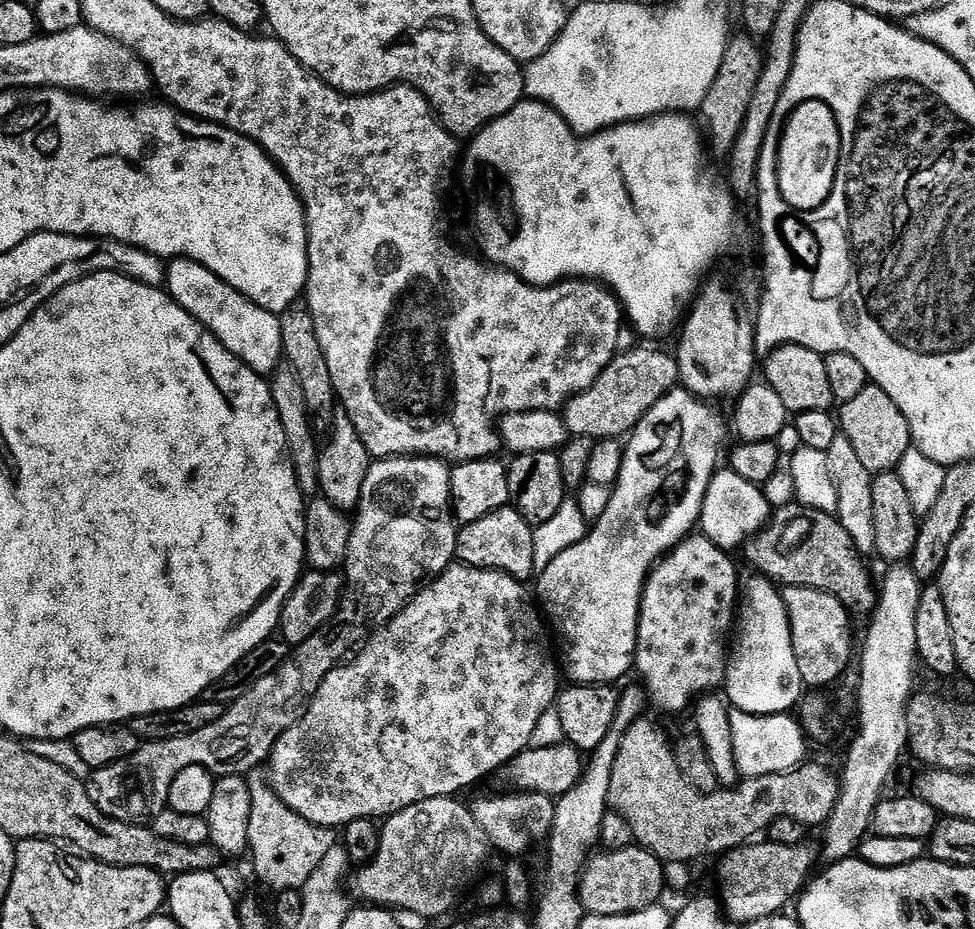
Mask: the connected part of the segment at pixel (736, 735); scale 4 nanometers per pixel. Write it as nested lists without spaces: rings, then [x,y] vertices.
[[[733,711],[728,722],[732,731],[732,749],[736,755],[739,775],[744,778],[788,772],[805,763],[809,741],[805,729],[792,714],[757,716],[749,712]]]

